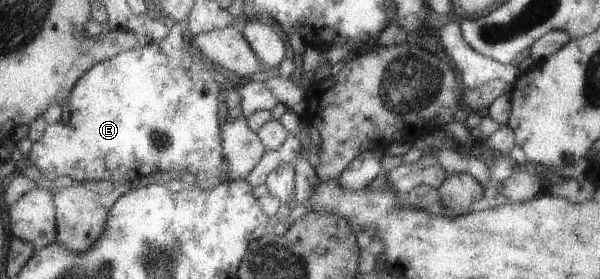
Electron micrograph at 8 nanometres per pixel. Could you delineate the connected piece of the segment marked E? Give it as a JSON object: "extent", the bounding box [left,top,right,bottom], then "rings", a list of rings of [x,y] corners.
{"extent":[28,22,229,189],"rings":[[[185,22],[173,23],[170,34],[163,40],[119,52],[111,60],[89,70],[89,74],[77,82],[77,90],[73,90],[69,98],[70,119],[65,122],[57,114],[51,115],[47,130],[28,152],[31,164],[51,181],[69,176],[73,182],[126,183],[159,170],[175,169],[189,170],[197,176],[195,183],[200,189],[225,183],[224,166],[227,162],[222,137],[219,138],[219,110],[229,90],[224,91],[225,87],[215,80],[208,62],[191,58],[188,45]]]}

